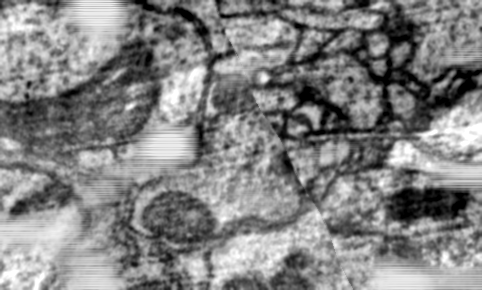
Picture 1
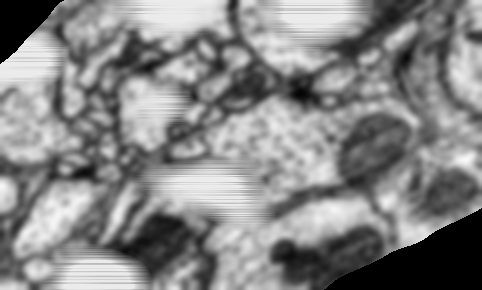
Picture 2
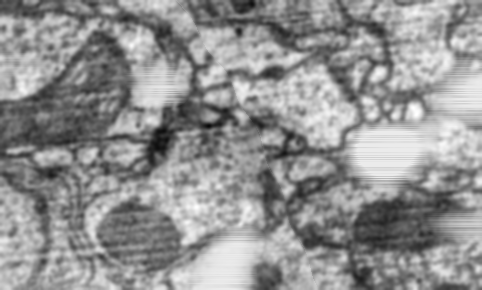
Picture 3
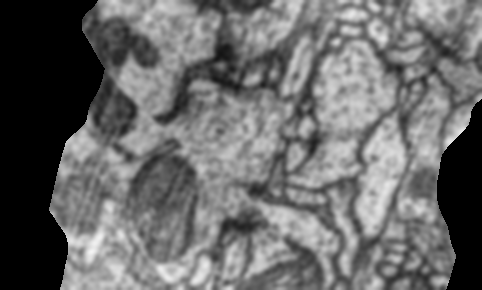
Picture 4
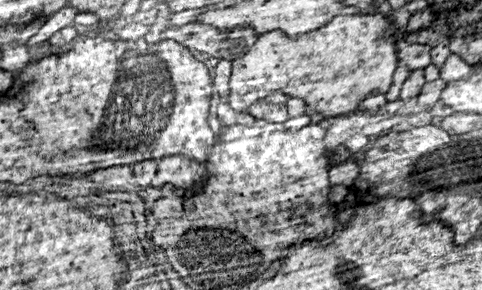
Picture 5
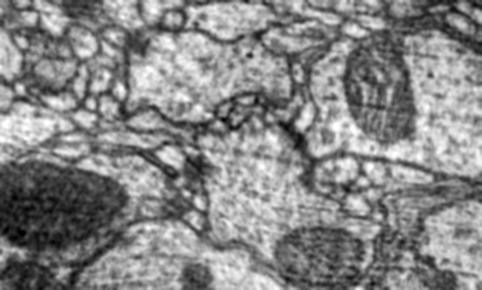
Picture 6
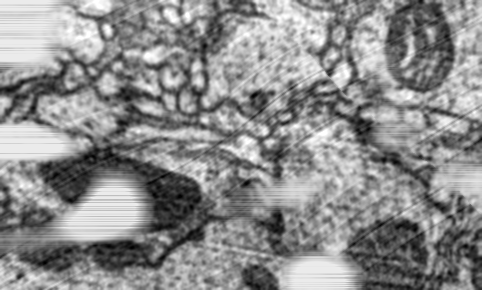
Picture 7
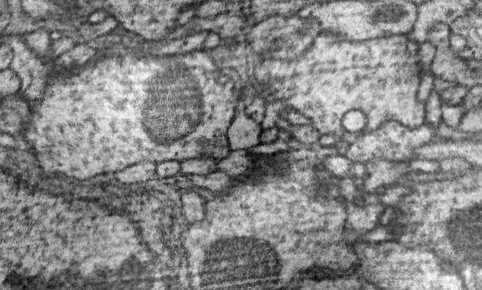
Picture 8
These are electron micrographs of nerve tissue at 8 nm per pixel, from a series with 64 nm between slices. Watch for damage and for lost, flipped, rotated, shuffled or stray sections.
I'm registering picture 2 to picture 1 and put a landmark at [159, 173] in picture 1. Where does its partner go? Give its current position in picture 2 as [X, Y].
[365, 93]

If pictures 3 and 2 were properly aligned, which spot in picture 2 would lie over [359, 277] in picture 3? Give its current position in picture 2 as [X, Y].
[207, 274]

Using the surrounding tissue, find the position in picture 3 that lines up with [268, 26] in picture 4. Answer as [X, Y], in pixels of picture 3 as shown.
[345, 203]

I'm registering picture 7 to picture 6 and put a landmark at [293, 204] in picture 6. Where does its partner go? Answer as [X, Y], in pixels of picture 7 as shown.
[379, 183]

